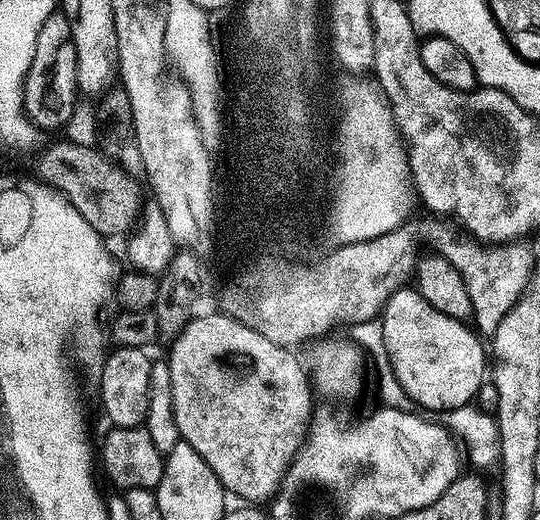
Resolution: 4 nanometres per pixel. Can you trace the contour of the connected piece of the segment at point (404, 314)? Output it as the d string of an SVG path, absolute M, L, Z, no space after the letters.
M407 286L396 290L392 294L392 298L388 298L385 308L382 309L380 313L380 321L383 326L383 340L387 347L388 358L390 359L390 365L392 366L396 378L400 382L400 386L404 391L406 391L407 401L419 404L422 408L427 408L430 412L439 412L439 414L445 414L451 412L454 408L464 408L471 403L470 400L479 395L484 387L484 381L482 379L487 379L488 376L488 352L482 349L483 341L480 339L479 333L475 331L469 323L457 320L456 318L448 318L448 314L440 314L440 310L436 310L436 306L432 306L431 303L426 302L421 294L418 293L417 287Z

